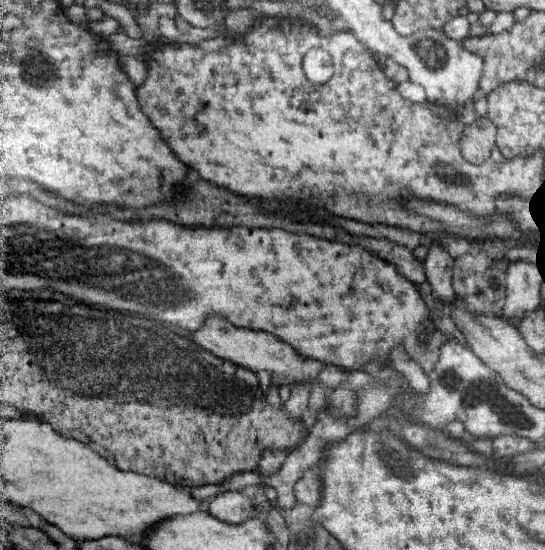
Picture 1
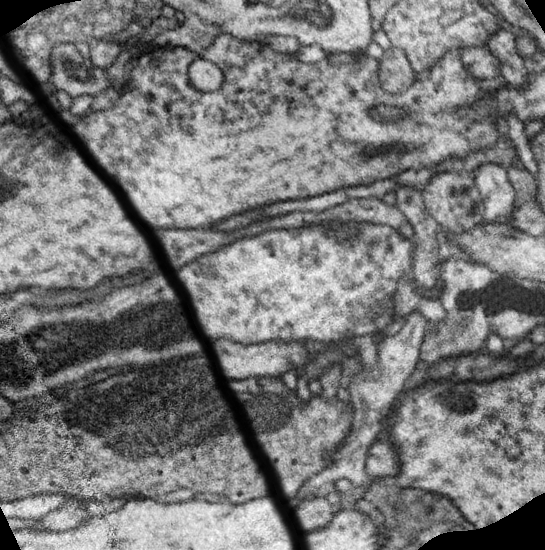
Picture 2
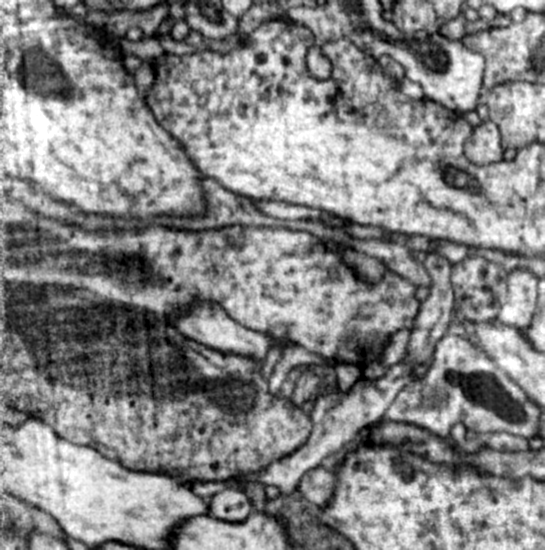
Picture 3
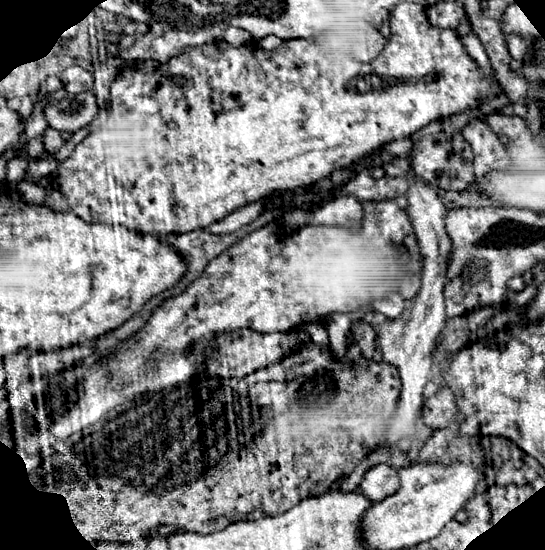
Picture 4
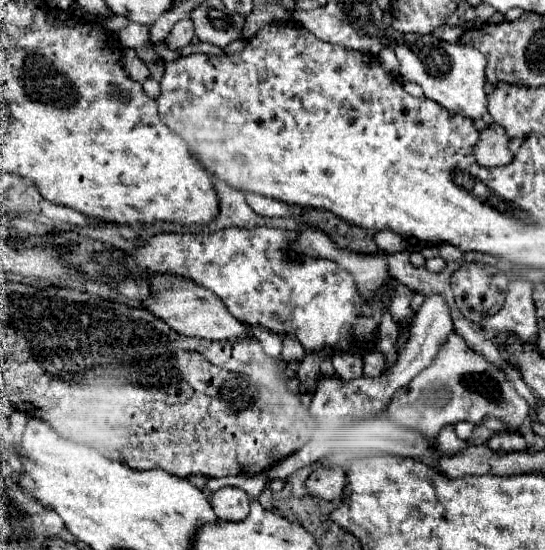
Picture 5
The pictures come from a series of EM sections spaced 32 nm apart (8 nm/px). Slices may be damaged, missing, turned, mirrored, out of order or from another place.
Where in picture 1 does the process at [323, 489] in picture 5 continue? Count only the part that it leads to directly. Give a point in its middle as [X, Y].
[308, 492]

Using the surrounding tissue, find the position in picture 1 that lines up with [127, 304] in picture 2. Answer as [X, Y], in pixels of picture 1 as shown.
[111, 240]

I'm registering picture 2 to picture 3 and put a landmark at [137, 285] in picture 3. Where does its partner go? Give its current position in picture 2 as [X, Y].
[170, 333]

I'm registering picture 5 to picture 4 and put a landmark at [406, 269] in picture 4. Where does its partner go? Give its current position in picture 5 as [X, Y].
[382, 352]

